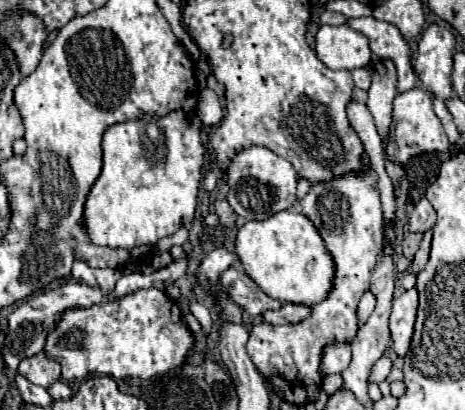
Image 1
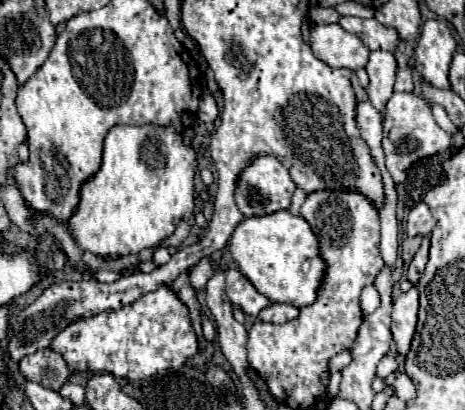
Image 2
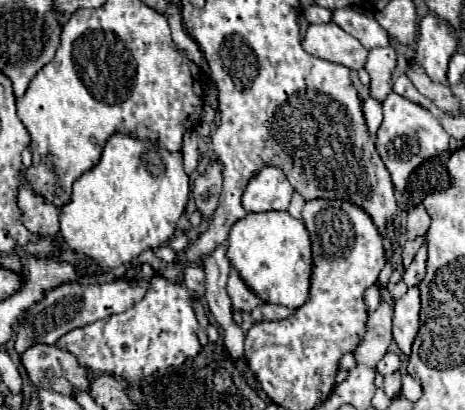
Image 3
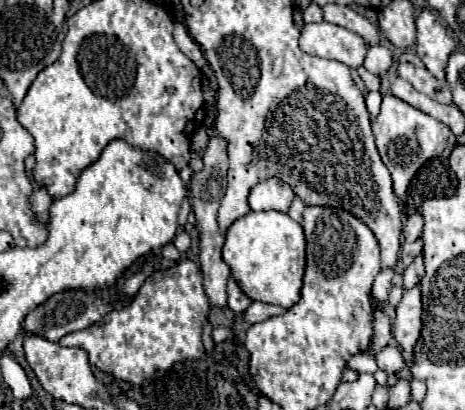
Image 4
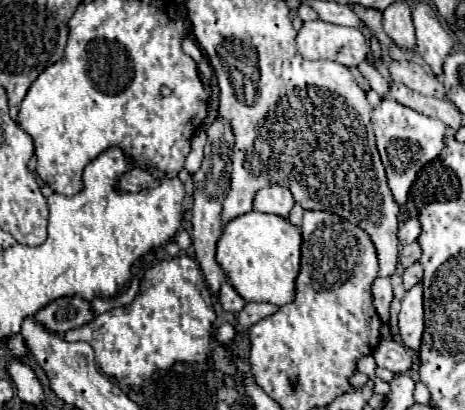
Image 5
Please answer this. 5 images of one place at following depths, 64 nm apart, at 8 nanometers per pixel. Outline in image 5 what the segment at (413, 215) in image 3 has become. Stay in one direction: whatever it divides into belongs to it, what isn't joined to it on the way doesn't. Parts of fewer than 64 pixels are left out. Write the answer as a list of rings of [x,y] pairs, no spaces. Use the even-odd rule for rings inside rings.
[[[410,218],[410,220],[406,220],[406,222],[400,226],[400,230],[398,230],[398,240],[400,240],[402,244],[410,244],[410,242],[416,242],[418,234],[420,234],[420,222],[418,222],[418,218]]]

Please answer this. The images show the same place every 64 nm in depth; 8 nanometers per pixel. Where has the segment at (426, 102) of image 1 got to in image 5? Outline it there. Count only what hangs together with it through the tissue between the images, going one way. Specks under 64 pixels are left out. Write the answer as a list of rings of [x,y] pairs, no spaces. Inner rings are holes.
[[[384,98],[372,110],[372,126],[374,126],[374,134],[376,134],[376,142],[378,142],[378,152],[382,156],[382,164],[386,168],[390,192],[392,192],[396,204],[404,206],[406,198],[408,198],[408,190],[410,190],[416,174],[420,172],[420,168],[424,164],[428,164],[430,160],[438,158],[438,154],[442,152],[446,124],[436,118],[418,114],[418,112],[398,104],[392,98]]]

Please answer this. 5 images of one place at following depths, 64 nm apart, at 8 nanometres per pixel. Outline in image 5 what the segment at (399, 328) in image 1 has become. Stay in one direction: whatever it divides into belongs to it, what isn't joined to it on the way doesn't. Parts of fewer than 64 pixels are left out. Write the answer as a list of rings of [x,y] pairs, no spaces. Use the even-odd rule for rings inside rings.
[[[422,284],[410,288],[400,308],[400,338],[404,346],[418,352],[424,330],[424,308],[422,308]]]

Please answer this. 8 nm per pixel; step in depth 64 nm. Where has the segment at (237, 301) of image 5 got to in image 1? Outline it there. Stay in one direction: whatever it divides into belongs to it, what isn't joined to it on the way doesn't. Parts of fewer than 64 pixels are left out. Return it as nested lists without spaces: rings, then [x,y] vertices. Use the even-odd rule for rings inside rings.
[[[240,266],[228,268],[220,276],[220,282],[226,288],[230,300],[234,300],[250,316],[258,316],[266,310],[278,310],[282,306],[282,302],[266,296]]]

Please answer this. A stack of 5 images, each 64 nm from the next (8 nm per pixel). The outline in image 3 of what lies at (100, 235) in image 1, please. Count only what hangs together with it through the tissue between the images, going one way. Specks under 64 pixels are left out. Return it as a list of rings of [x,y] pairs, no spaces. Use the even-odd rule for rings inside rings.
[[[114,134],[104,146],[100,162],[76,180],[70,202],[64,204],[64,208],[58,208],[60,230],[56,240],[66,252],[92,258],[98,268],[118,268],[120,264],[140,256],[144,250],[153,250],[166,244],[174,236],[176,222],[188,202],[188,194],[190,182],[182,166],[182,154],[162,150],[162,146],[154,140],[136,140]]]

